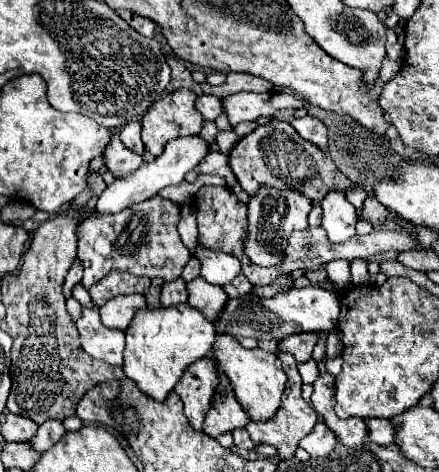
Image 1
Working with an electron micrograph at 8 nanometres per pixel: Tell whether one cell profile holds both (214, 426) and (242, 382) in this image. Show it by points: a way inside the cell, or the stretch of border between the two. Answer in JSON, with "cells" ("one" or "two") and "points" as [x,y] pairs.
{"cells":"two","points":[[218,371],[222,372],[228,378],[230,385],[233,387],[238,403],[241,403],[242,407],[246,408],[246,411],[250,414],[251,420]]}

